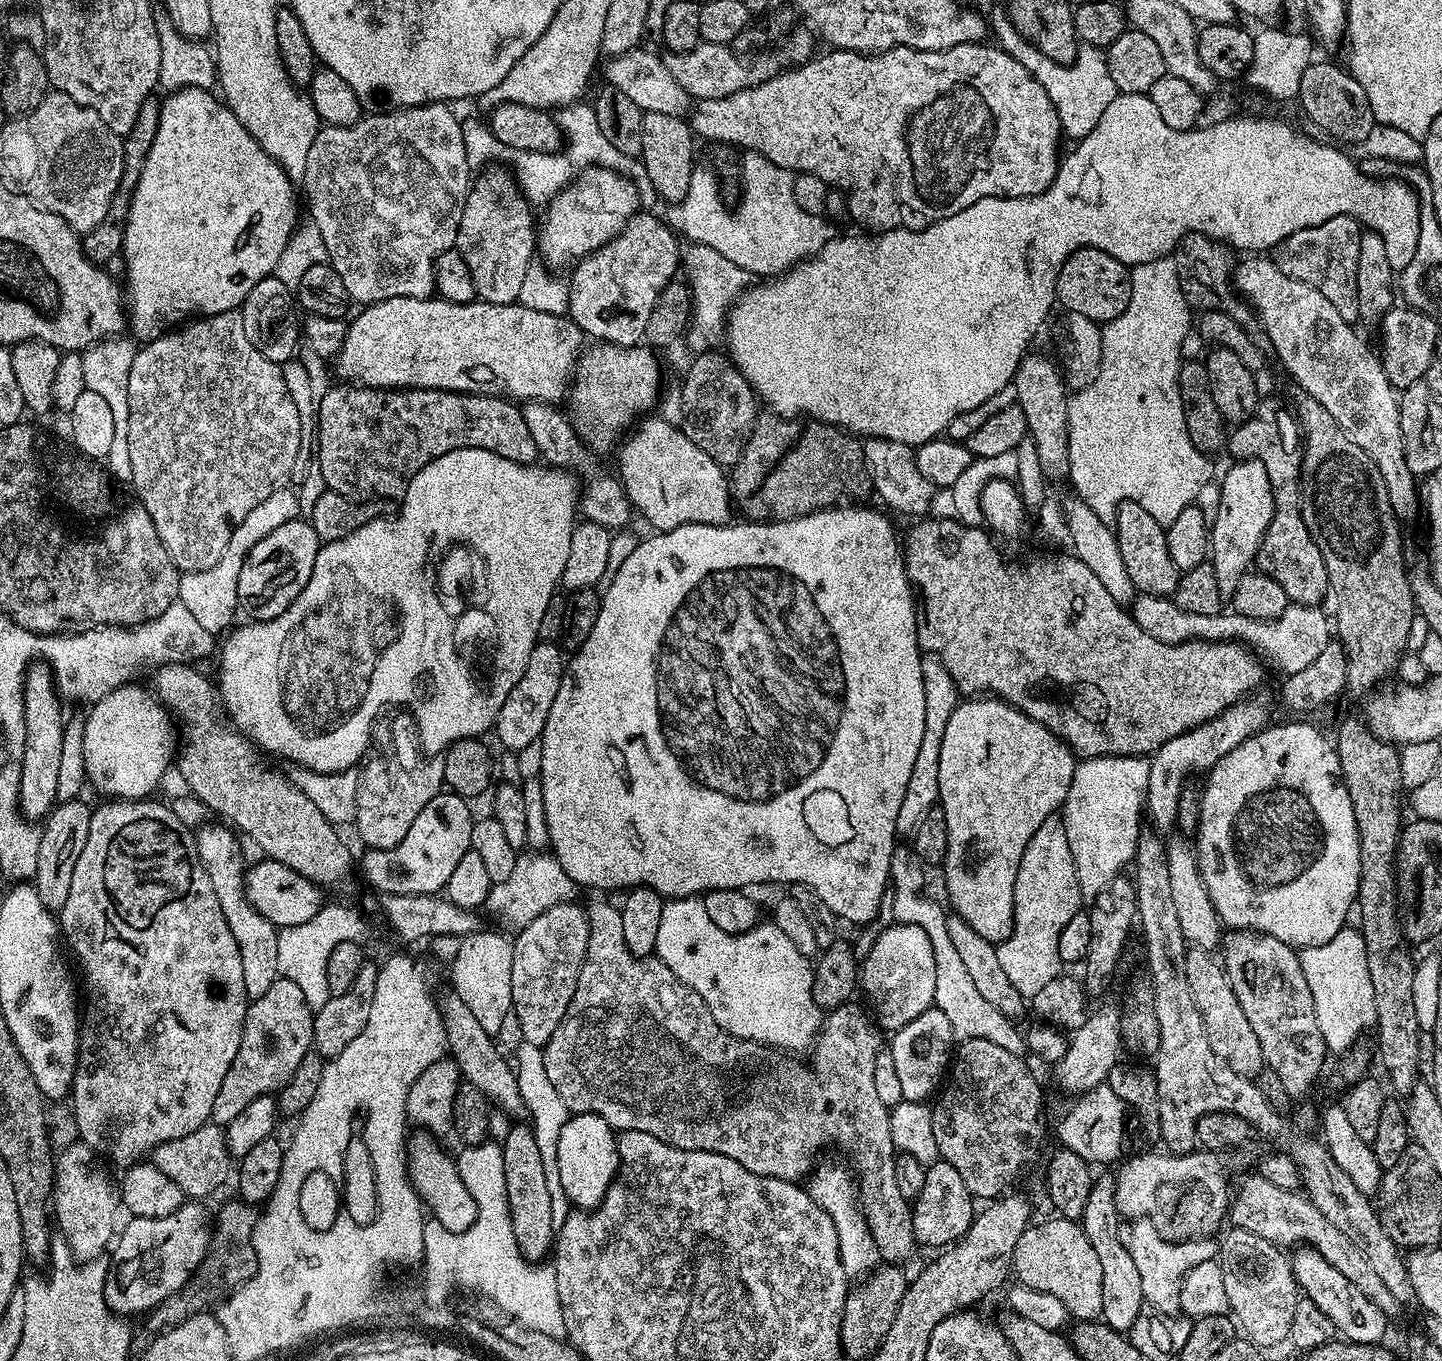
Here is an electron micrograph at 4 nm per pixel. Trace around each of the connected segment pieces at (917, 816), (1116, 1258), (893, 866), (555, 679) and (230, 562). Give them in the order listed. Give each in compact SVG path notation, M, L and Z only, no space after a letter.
M924 652L920 657L920 665L922 666L922 682L926 690L926 730L922 734L922 747L918 750L914 771L910 774L910 782L906 782L906 794L898 810L896 831L904 838L911 837L916 827L922 822L922 818L926 818L931 808L937 807L940 798L938 754L942 754L942 734L946 734L946 722L950 722L950 714L954 714L958 703L954 678L950 678L950 670L942 666L937 656L933 652Z
M1097 1175L1092 1182L1090 1198L1086 1198L1086 1210L1082 1217L1082 1227L1086 1238L1090 1238L1090 1246L1094 1246L1094 1254L1098 1254L1098 1263L1102 1266L1102 1310L1100 1316L1105 1324L1124 1334L1127 1333L1130 1326L1134 1326L1134 1318L1138 1318L1138 1314L1144 1311L1146 1301L1142 1294L1142 1281L1138 1278L1134 1258L1130 1258L1130 1250L1125 1237L1122 1235L1122 1228L1120 1232L1120 1224L1122 1225L1122 1217L1116 1209L1115 1175Z
M897 846L892 851L892 861L890 862L890 904L892 900L892 920L897 924L913 924L922 930L930 938L934 948L934 1004L935 1007L950 1018L950 1026L957 1037L973 1040L974 1038L986 1038L990 1042L1002 1046L1006 1050L1017 1054L1025 1051L1025 1033L1015 1028L1013 1021L1007 1016L1003 1016L986 998L982 998L980 991L974 987L974 982L970 979L970 973L966 971L966 965L962 962L958 950L954 950L954 942L950 942L950 932L948 930L948 916L943 903L931 900L924 893L924 871L926 865L920 859L917 852L913 852L911 847Z
M538 642L532 648L530 662L526 662L526 670L522 670L522 678L514 684L513 690L503 703L502 710L494 721L494 732L499 740L512 752L517 752L539 740L543 736L546 720L557 697L558 690L566 680L566 656L561 645Z
M285 486L274 490L263 502L258 502L242 522L230 534L230 542L226 542L226 550L222 550L222 558L210 570L185 572L180 578L179 603L190 610L192 617L213 634L224 634L233 627L232 619L238 616L238 574L242 574L242 562L246 562L246 554L266 538L278 526L286 526L286 522L297 519L301 515L300 500L291 487Z

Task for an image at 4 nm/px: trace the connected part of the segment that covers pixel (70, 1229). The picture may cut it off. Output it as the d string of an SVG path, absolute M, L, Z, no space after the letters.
M74 1140L61 1153L57 1153L55 1157L56 1170L55 1182L53 1184L53 1199L52 1210L54 1213L54 1220L56 1220L57 1229L61 1234L63 1240L70 1246L73 1259L80 1262L87 1262L89 1260L99 1259L102 1252L105 1250L108 1242L111 1243L116 1229L116 1212L119 1213L119 1189L106 1170L104 1163L99 1155L87 1143L81 1140Z

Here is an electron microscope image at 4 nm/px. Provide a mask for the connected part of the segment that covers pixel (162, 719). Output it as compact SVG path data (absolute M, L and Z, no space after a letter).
M129 682L123 687L114 689L112 692L107 693L104 698L100 701L93 703L90 710L92 713L88 716L88 721L82 724L84 730L84 771L87 779L100 792L105 792L105 797L108 798L119 798L121 800L139 800L141 798L148 798L153 795L152 792L160 784L160 779L164 776L164 771L168 768L168 763L173 763L174 757L178 752L178 728L174 723L173 717L170 715L169 709L165 708L159 700L156 699L155 695L147 687L139 688L136 682Z

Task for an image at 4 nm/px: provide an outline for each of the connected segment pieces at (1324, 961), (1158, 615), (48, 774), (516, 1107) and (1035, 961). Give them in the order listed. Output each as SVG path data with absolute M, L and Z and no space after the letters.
M1345 926L1330 942L1299 949L1298 955L1306 986L1310 986L1310 998L1314 998L1314 1014L1318 1016L1325 1049L1329 1053L1344 1052L1376 1022L1374 986L1370 986L1370 970L1366 970L1364 935L1355 927Z
M1140 594L1130 605L1134 622L1138 622L1150 638L1158 638L1158 642L1185 644L1191 640L1234 640L1251 648L1261 661L1272 663L1281 674L1303 670L1322 654L1330 641L1330 616L1324 610L1320 606L1289 603L1288 609L1277 620L1259 620L1231 610L1221 610L1218 614L1190 614L1190 610L1182 610L1175 599L1166 596Z
M36 662L24 677L23 716L26 718L26 738L19 755L19 806L27 819L40 820L47 817L55 805L58 775L64 757L66 723L62 716L62 700L56 690L56 680L51 667Z
M445 990L444 993L439 993L438 1003L448 1038L448 1052L460 1068L461 1077L477 1087L501 1113L507 1113L512 1118L523 1117L526 1109L523 1096L519 1093L515 1067L509 1061L508 1064L504 1061L503 1054L496 1049L494 1036L482 1030L481 1023L474 1018L472 1011L466 1007L466 1002L462 1002L456 992Z
M1059 815L1046 818L1038 830L1034 830L1034 838L1026 846L1022 854L1022 862L1018 866L1018 874L1014 882L1014 926L1010 938L996 945L998 963L1010 982L1014 982L1014 990L1018 990L1031 998L1047 986L1055 976L1061 975L1062 961L1058 954L1058 938L1062 934L1062 926L1074 918L1074 914L1082 911L1082 897L1078 890L1078 874L1074 874L1074 854L1070 854L1070 841L1066 839L1066 826Z

